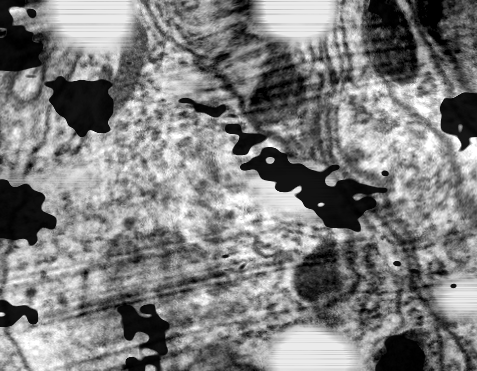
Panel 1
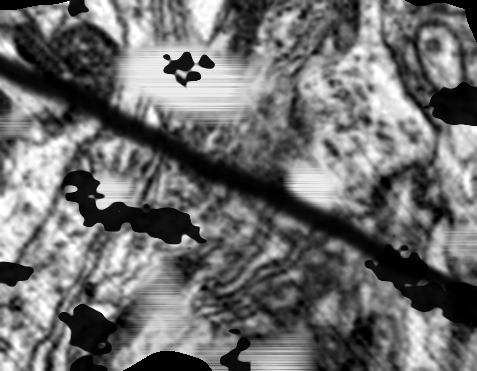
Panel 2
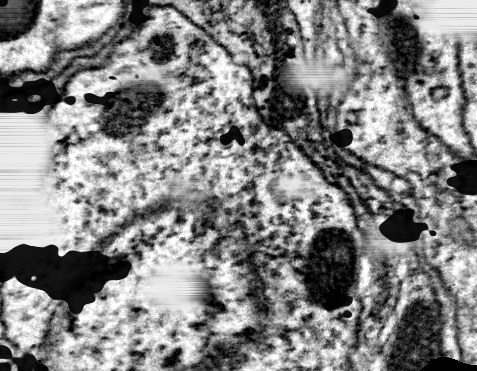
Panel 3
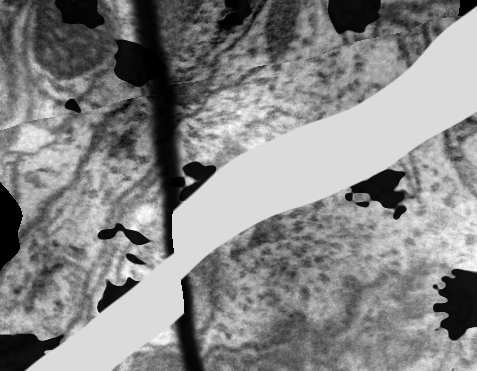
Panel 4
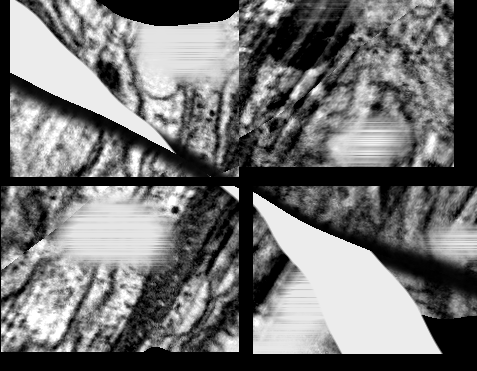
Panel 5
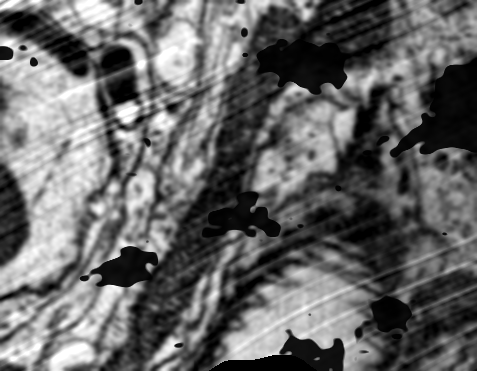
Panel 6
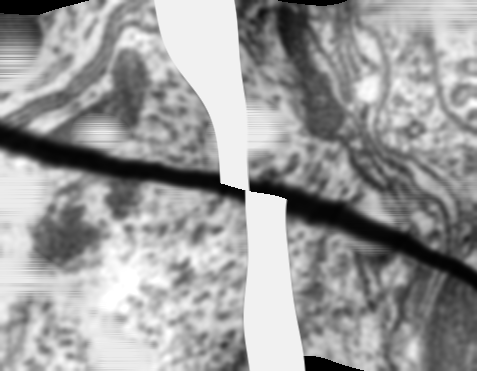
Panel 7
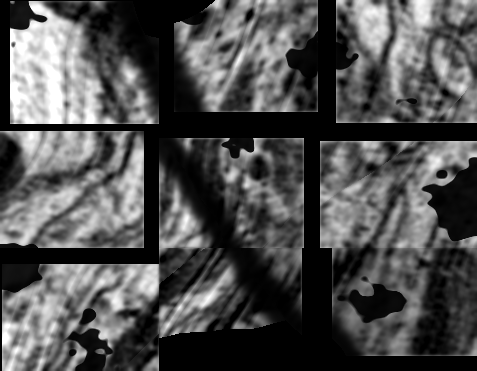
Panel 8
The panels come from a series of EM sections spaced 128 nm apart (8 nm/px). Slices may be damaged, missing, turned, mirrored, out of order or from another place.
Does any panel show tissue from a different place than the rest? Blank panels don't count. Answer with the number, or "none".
none

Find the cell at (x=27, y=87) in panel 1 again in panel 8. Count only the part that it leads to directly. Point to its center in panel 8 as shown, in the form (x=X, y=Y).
(x=450, y=65)

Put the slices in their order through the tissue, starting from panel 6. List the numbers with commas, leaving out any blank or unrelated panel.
6, 5, 8, 2, 4, 1, 3, 7

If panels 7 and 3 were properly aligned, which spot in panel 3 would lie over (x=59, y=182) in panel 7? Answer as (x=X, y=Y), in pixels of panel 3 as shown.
(x=98, y=207)

